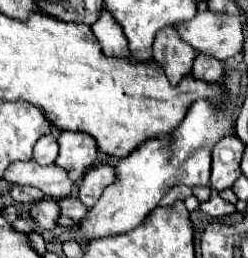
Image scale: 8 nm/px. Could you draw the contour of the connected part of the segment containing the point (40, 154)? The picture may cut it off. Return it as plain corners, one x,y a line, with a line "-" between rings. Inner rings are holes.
47,135
47,137
41,137
37,143
35,143
35,149
33,149
33,159
39,163
39,165
51,165
55,163
57,159
57,137
55,135

